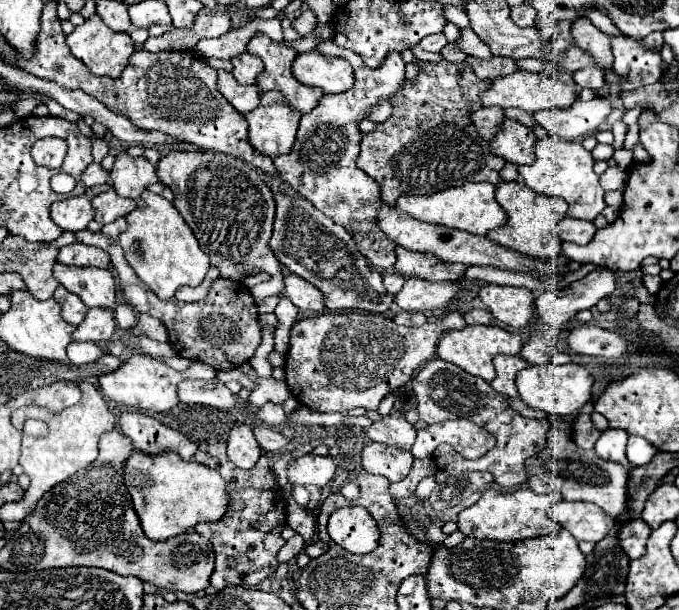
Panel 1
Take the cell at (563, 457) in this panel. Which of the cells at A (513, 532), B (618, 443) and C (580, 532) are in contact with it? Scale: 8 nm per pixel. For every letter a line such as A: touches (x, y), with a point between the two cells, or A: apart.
A: touches (545, 493)
B: touches (608, 459)
C: touches (594, 504)

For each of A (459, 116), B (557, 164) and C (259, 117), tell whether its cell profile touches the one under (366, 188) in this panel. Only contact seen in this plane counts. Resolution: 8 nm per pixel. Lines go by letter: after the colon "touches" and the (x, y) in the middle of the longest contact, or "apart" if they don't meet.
A: touches (366, 172)
B: apart
C: touches (293, 141)

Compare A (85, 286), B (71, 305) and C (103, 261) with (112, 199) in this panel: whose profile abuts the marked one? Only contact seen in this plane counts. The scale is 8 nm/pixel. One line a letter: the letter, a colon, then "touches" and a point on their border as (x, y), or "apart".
A: apart
B: apart
C: apart

